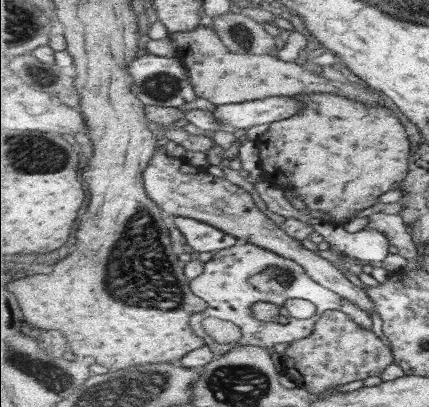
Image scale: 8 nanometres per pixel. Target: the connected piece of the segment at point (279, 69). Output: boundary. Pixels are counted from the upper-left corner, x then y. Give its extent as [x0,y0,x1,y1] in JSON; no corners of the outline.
[169,25,378,106]

